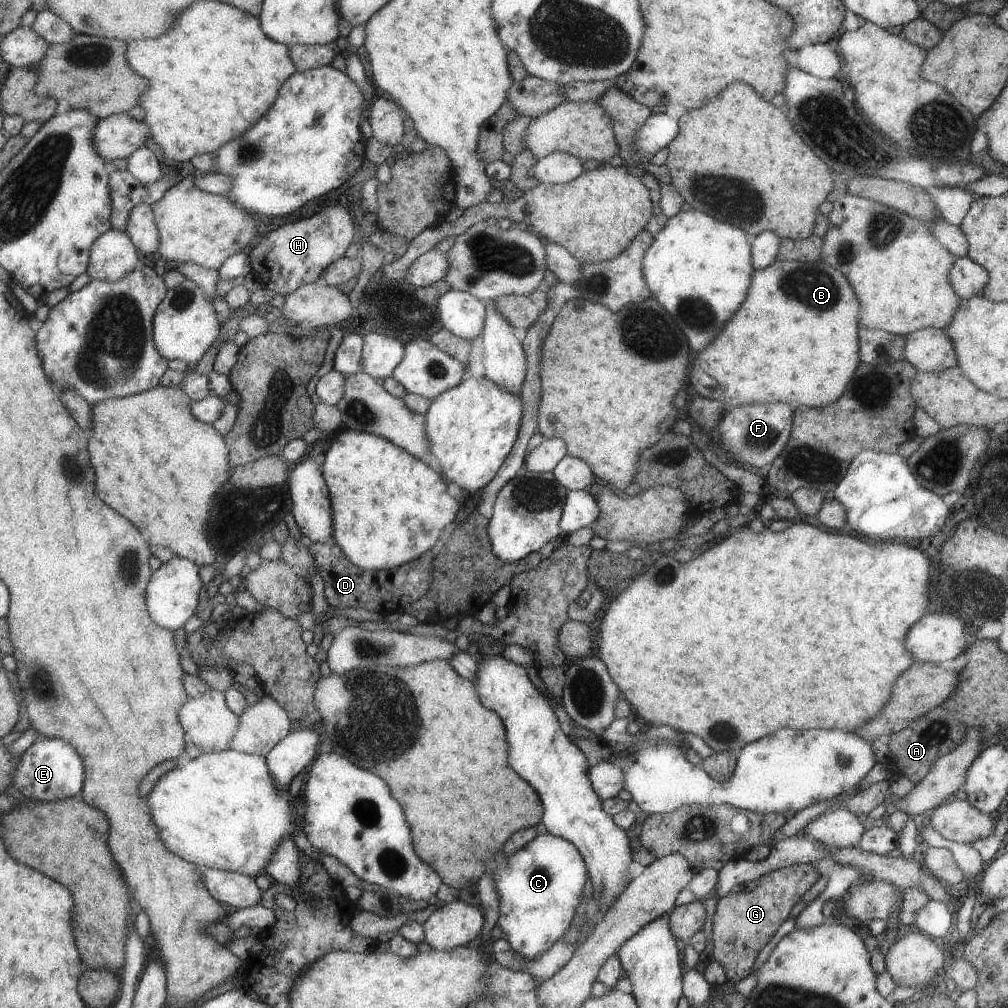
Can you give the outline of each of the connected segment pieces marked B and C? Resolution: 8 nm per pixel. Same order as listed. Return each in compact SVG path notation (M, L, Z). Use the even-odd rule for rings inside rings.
M776 260L766 268L755 270L749 292L752 292L752 296L748 296L748 304L744 304L744 308L740 308L740 316L736 316L736 320L732 320L732 324L728 324L728 328L724 328L724 332L720 332L720 340L716 340L716 344L712 344L712 348L708 348L708 352L702 352L700 360L692 366L692 380L690 382L696 388L696 392L705 399L723 402L728 408L737 407L738 405L766 403L792 404L793 408L804 406L827 407L837 401L847 390L850 380L862 362L860 360L861 302L856 298L856 294L854 294L852 286L848 284L846 276L842 276L838 269L822 260L810 262ZM792 298L798 300L798 310L792 310Z
M543 830L536 836L536 840L532 840L532 844L526 844L510 858L500 854L496 856L496 860L492 860L489 874L494 876L500 898L500 917L497 924L500 924L504 932L503 938L510 943L514 952L520 953L525 959L539 957L568 932L580 904L582 888L588 878L586 865L586 861L582 860L581 852L572 841Z

